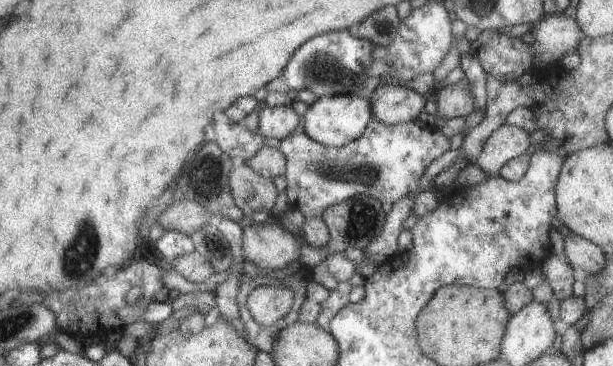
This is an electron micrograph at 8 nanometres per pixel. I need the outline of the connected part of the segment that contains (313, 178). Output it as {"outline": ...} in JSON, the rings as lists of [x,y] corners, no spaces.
{"outline":[[[372,118],[364,133],[342,147],[327,146],[307,137],[303,130],[297,130],[281,139],[278,149],[286,156],[286,178],[288,211],[299,209],[306,218],[320,218],[331,205],[343,202],[352,196],[366,194],[379,202],[397,202],[400,198],[416,194],[423,172],[432,161],[450,150],[450,139],[437,127],[420,127],[416,120],[388,125]]]}

